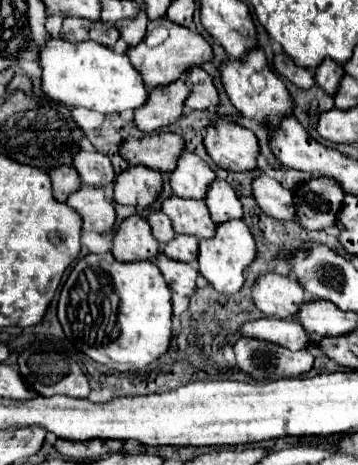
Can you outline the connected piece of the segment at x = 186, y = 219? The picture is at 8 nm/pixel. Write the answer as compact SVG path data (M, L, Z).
M172 195L162 203L162 211L170 217L176 233L194 235L198 239L210 239L216 233L216 225L212 223L204 201L180 199Z

